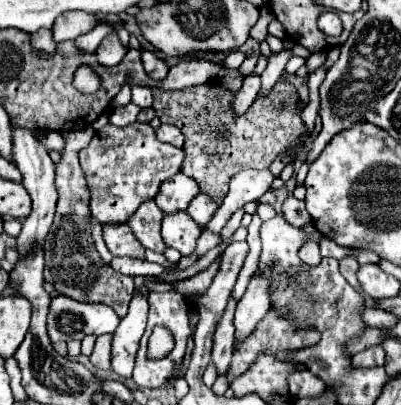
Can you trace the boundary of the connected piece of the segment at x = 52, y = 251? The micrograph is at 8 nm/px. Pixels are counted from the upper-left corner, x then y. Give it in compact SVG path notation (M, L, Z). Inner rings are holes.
M92 127L82 129L70 129L70 131L58 131L64 137L64 149L62 159L56 165L56 189L58 189L58 205L56 205L56 217L50 229L50 235L46 237L44 255L46 257L46 269L44 279L56 287L58 293L80 301L80 303L104 303L110 305L118 317L126 317L128 303L134 295L134 279L128 275L122 275L114 271L110 265L106 265L92 241L90 235L90 211L88 211L88 187L86 177L78 163L78 151L84 149L92 135Z

